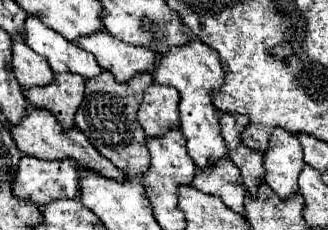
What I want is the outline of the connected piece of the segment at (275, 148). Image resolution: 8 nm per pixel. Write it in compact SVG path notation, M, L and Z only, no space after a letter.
M279 126L273 128L269 148L263 154L263 166L265 182L277 196L287 198L289 194L297 192L297 176L303 164L303 152L295 134Z

